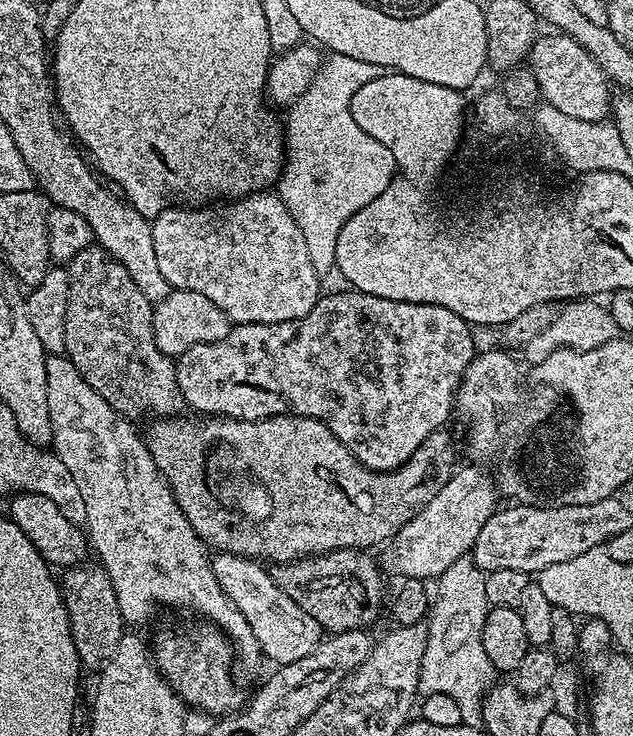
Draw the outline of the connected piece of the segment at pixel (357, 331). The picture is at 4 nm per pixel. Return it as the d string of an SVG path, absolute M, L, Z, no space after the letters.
M344 290L348 292L332 292L329 294L321 295L317 300L314 310L310 310L310 314L306 314L297 320L290 322L274 322L273 324L238 324L231 328L226 334L226 338L222 338L218 342L202 342L198 346L190 346L190 350L186 350L176 360L176 373L178 374L178 386L184 395L185 405L189 409L195 410L200 414L207 414L210 416L229 416L235 420L265 420L267 416L282 416L291 414L293 416L309 416L321 422L328 427L339 440L345 444L358 458L358 462L362 462L373 470L391 470L404 463L405 460L410 458L410 454L414 454L414 450L418 450L418 446L422 446L422 442L426 442L426 438L431 432L439 432L445 427L444 424L454 412L454 403L456 401L456 388L460 384L462 374L466 370L466 366L472 361L472 357L478 351L478 345L472 341L473 329L462 318L458 318L458 314L454 314L454 310L446 310L446 306L434 306L433 304L415 304L414 302L394 302L390 298L378 298L370 294L362 294L355 290Z

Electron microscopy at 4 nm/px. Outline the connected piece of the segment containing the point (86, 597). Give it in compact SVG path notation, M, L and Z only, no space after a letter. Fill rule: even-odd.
M92 562L74 564L70 568L63 569L62 575L58 583L66 606L66 614L70 618L70 634L74 638L74 650L78 650L78 658L85 669L99 669L112 657L114 650L118 650L118 642L122 642L126 634L126 625L122 618L122 610L118 610L114 586L103 568Z

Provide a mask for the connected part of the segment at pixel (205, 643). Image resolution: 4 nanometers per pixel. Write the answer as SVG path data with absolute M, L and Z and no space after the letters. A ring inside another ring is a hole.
M196 622L189 628L164 628L156 636L154 663L168 685L179 694L189 709L200 707L204 712L213 712L219 718L229 712L239 712L246 703L232 681L234 649L231 640L211 622Z

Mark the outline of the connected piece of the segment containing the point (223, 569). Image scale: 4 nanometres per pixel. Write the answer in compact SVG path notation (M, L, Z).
M216 552L211 557L214 578L218 578L218 586L226 590L226 598L242 610L242 618L250 622L250 630L254 630L254 638L258 642L261 653L273 660L273 665L298 662L298 658L306 658L310 650L319 646L322 629L314 618L310 618L274 582L271 571L263 563L252 558L235 556L229 552Z

